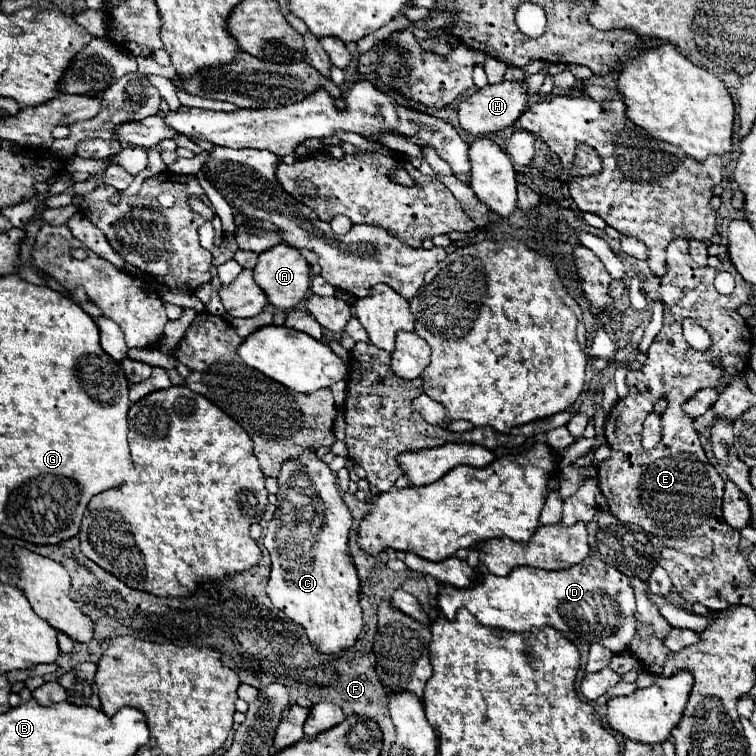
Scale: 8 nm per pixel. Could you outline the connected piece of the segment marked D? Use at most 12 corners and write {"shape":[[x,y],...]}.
{"shape":[[595,556],[443,584],[449,620],[553,626],[613,654],[637,626],[629,578]]}

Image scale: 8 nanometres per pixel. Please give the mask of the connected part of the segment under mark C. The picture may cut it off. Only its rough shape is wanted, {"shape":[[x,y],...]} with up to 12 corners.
{"shape":[[315,450],[281,466],[267,596],[321,652],[363,622],[351,512]]}

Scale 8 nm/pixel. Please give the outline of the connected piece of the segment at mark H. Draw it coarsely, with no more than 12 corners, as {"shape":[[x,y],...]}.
{"shape":[[501,80],[459,102],[473,136],[501,132],[527,108],[523,80]]}

